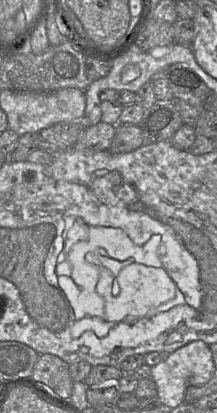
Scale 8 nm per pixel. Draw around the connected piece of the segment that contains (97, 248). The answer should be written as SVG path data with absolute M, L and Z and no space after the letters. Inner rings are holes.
M73 217L73 223L68 230L65 249L68 253L72 245L89 239L84 246L90 246L91 252L120 261L130 260L145 266L162 267L157 254L161 236L154 234L142 246L134 244L120 228L90 226L83 220Z

